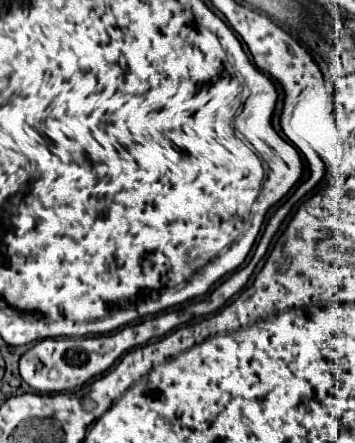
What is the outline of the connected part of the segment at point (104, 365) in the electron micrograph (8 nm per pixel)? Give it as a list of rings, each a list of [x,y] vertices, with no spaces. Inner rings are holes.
[[[313,150],[303,152],[303,156],[305,156],[307,166],[309,166],[309,178],[307,178],[305,182],[301,182],[301,184],[297,186],[297,190],[287,198],[287,202],[281,204],[281,206],[275,210],[275,214],[269,218],[269,222],[267,222],[267,226],[265,226],[265,232],[263,232],[263,236],[261,236],[261,240],[259,240],[259,244],[257,244],[257,248],[255,248],[255,254],[253,254],[253,258],[249,260],[249,264],[247,264],[243,270],[233,272],[233,274],[231,274],[227,280],[223,280],[209,296],[205,296],[205,298],[199,300],[199,302],[191,302],[191,304],[187,304],[187,306],[183,306],[183,308],[179,308],[179,310],[165,312],[165,314],[147,318],[147,320],[143,320],[143,322],[139,322],[139,324],[125,326],[123,330],[117,330],[117,332],[113,332],[113,334],[89,336],[89,338],[47,338],[45,342],[39,342],[37,346],[33,346],[33,348],[29,350],[29,358],[27,358],[27,352],[21,356],[21,360],[19,360],[19,374],[21,374],[21,378],[23,378],[33,390],[37,390],[37,392],[65,392],[65,390],[79,388],[79,386],[83,386],[85,382],[89,382],[91,378],[95,378],[95,376],[103,374],[107,368],[111,368],[113,362],[115,362],[123,352],[127,352],[127,350],[131,350],[131,348],[135,348],[135,346],[147,344],[147,342],[153,340],[153,338],[165,336],[167,332],[175,330],[177,324],[181,326],[181,324],[187,324],[187,322],[193,320],[193,318],[201,318],[201,316],[207,316],[207,314],[217,312],[231,296],[235,296],[235,294],[247,284],[247,280],[249,280],[249,276],[253,274],[257,262],[266,255],[273,234],[277,232],[277,228],[281,226],[283,218],[289,214],[289,210],[293,208],[293,204],[295,204],[297,200],[301,200],[301,198],[321,180],[321,176],[323,176],[323,172],[325,172],[325,164],[321,162],[321,158],[319,158],[317,154],[313,154]],[[51,370],[57,370],[57,374],[59,374],[55,380],[49,378],[49,372],[51,372]]]

